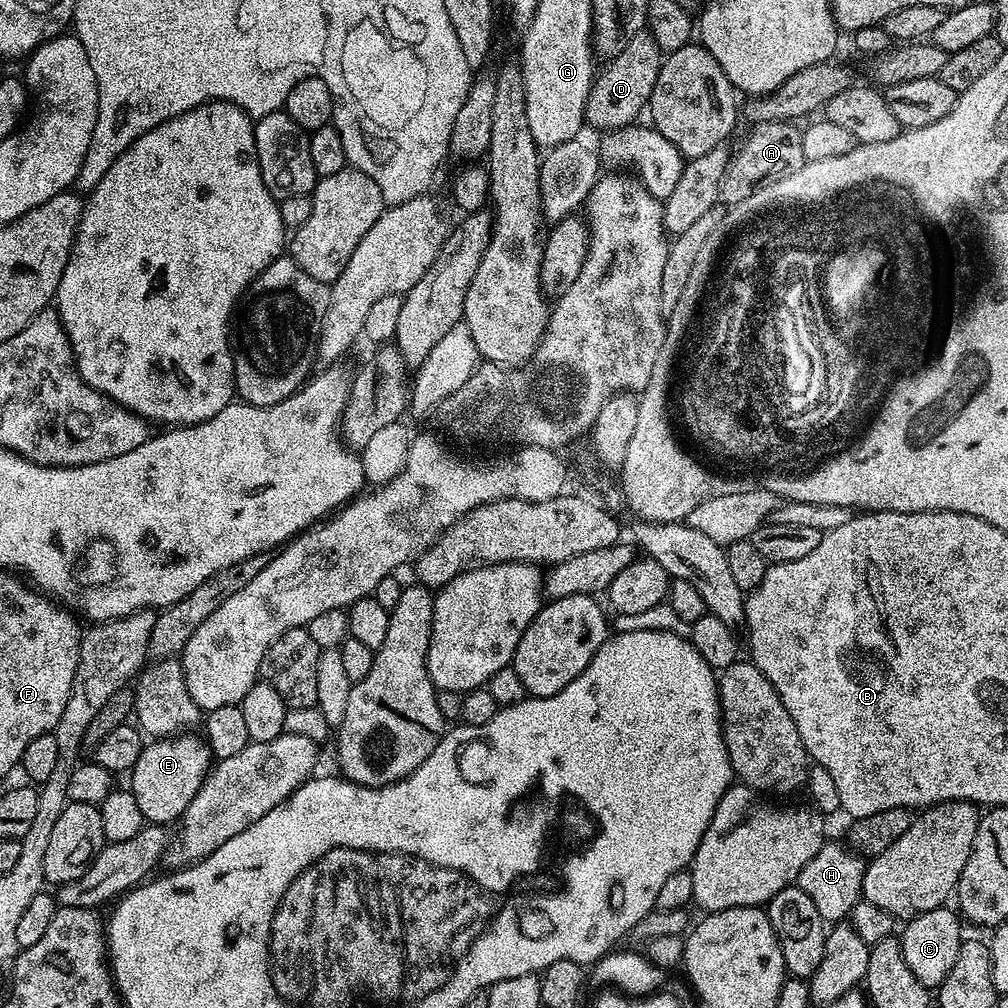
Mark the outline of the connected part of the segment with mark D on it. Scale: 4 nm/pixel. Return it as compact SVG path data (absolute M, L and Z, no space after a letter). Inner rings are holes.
M646 30L634 34L634 38L630 38L630 42L626 42L626 46L622 46L622 50L616 56L611 57L607 61L608 64L604 69L595 73L592 89L586 98L584 106L584 123L590 129L600 128L601 133L613 132L619 128L626 128L637 123L636 120L647 109L648 100L652 96L654 90L654 82L658 82L658 70L662 53L660 47L654 42L654 38Z

